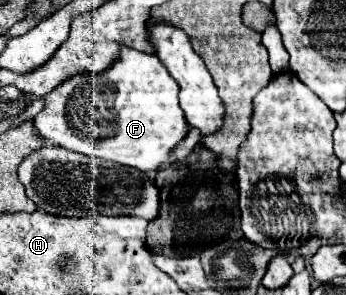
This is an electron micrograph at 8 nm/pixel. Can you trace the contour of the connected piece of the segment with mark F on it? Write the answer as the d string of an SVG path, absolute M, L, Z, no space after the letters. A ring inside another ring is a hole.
M121 45L121 59L105 69L105 73L81 73L69 77L69 81L63 81L53 93L43 97L45 107L33 117L35 133L47 141L47 145L59 145L69 151L115 161L147 173L167 161L173 147L187 133L187 121L179 107L177 93L179 85L157 55L125 49L125 45ZM97 97L115 97L115 109L113 101L99 109L95 103ZM87 113L95 113L91 125L95 125L95 117L109 119L105 121L105 135L93 137L95 133L87 131Z

